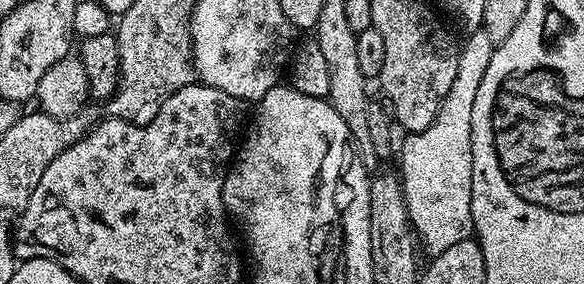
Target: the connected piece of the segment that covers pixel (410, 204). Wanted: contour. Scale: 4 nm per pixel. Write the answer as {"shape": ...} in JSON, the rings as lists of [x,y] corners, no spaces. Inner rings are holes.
{"shape":[[[476,30],[469,32],[465,36],[466,44],[461,44],[458,53],[458,64],[456,65],[456,78],[452,81],[452,89],[448,89],[448,97],[444,97],[444,101],[440,105],[440,109],[436,113],[436,121],[432,121],[432,125],[428,125],[428,129],[423,131],[415,131],[405,136],[406,140],[401,140],[400,155],[402,151],[402,171],[400,170],[400,178],[402,180],[402,188],[404,189],[404,197],[406,198],[406,208],[410,214],[410,225],[414,228],[414,234],[417,242],[422,243],[430,250],[431,256],[444,253],[444,249],[448,249],[452,245],[456,245],[456,241],[464,241],[474,235],[474,222],[472,221],[472,104],[476,101],[476,89],[480,89],[480,80],[484,78],[484,72],[488,69],[488,61],[492,61],[492,53],[495,44],[492,37],[488,37],[488,33],[484,30]]]}

